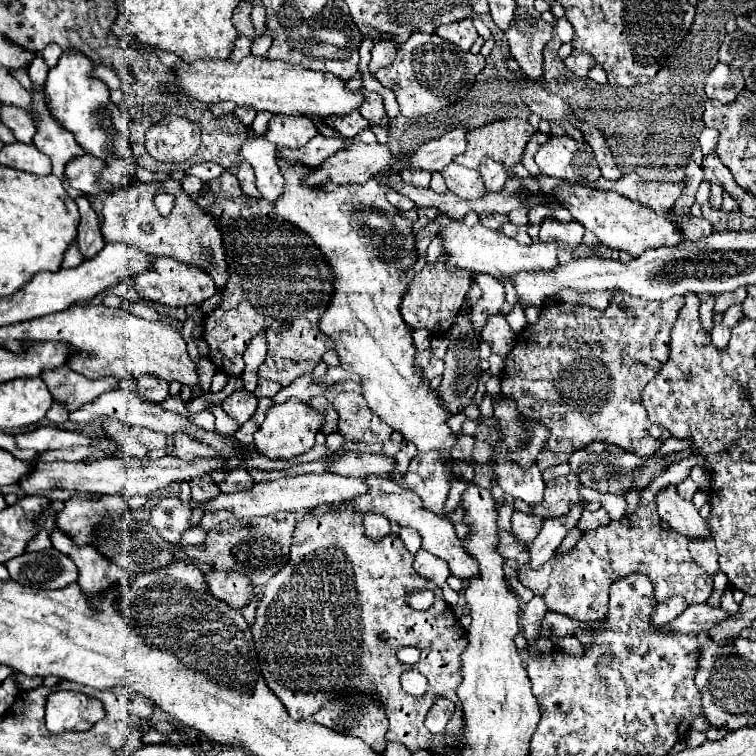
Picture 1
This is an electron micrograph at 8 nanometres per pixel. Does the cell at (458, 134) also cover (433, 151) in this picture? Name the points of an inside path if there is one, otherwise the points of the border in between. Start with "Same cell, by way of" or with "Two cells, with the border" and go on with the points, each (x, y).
Same cell, by way of (452, 146)

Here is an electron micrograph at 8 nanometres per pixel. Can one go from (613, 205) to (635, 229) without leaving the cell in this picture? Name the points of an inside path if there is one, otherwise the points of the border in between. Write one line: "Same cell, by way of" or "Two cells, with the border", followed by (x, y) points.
Same cell, by way of (623, 217)

